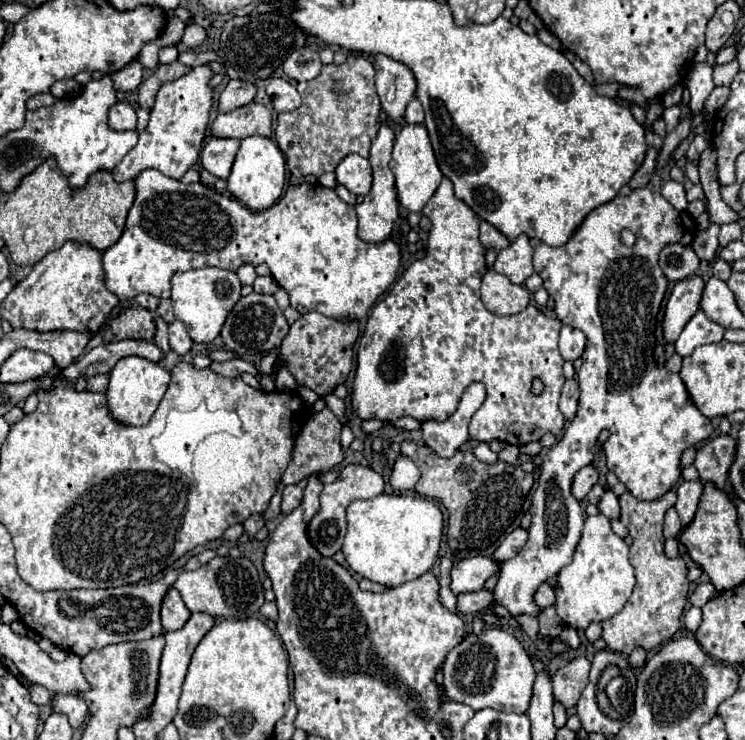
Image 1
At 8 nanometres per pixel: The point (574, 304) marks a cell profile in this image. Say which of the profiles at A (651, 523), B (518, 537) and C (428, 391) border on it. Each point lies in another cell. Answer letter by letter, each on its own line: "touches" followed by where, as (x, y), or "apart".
A: touches (648, 500)
B: touches (518, 550)
C: touches (558, 318)

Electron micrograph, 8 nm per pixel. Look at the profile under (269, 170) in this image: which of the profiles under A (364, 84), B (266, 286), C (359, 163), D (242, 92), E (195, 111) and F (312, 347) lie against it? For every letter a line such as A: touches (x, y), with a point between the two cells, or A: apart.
A: touches (284, 158)
B: apart
C: apart
D: apart
E: apart
F: apart

